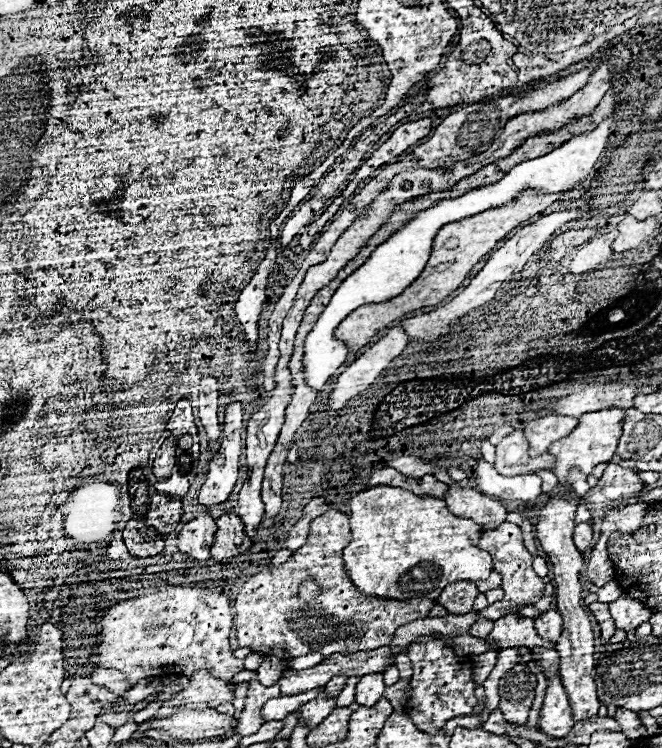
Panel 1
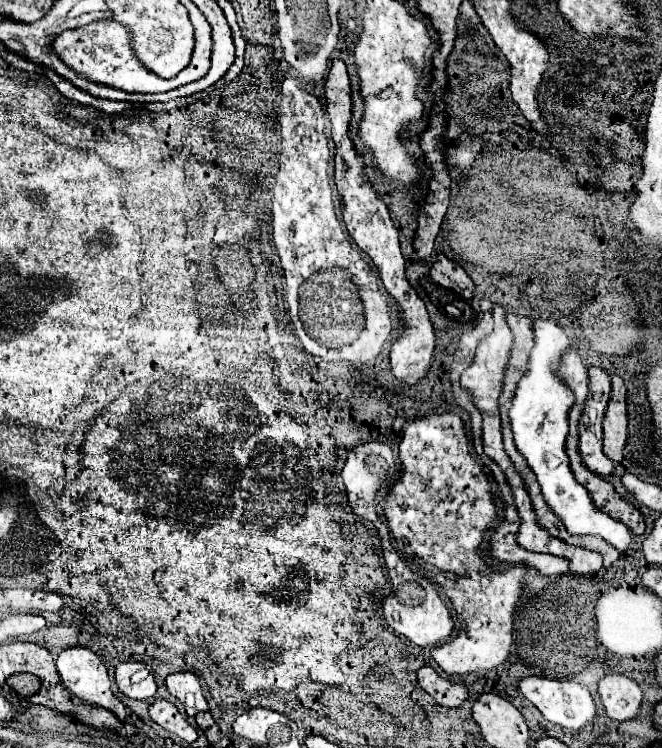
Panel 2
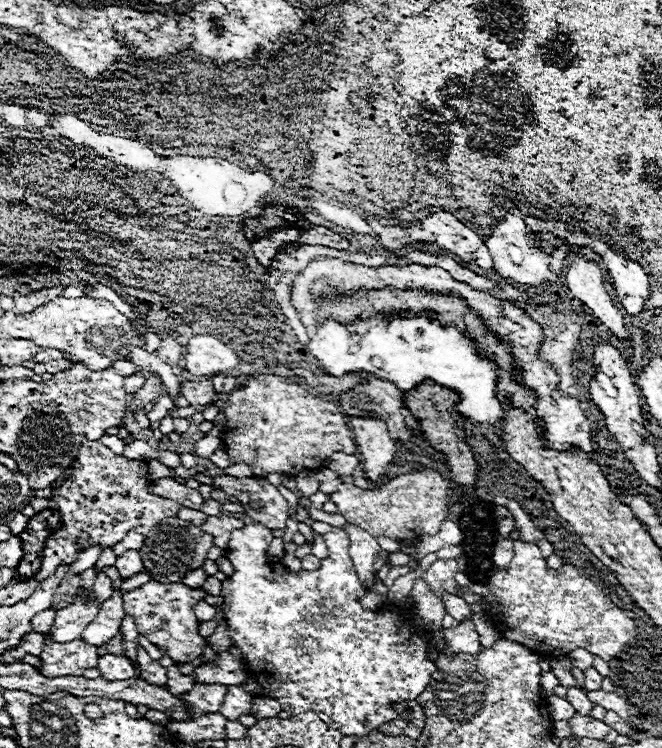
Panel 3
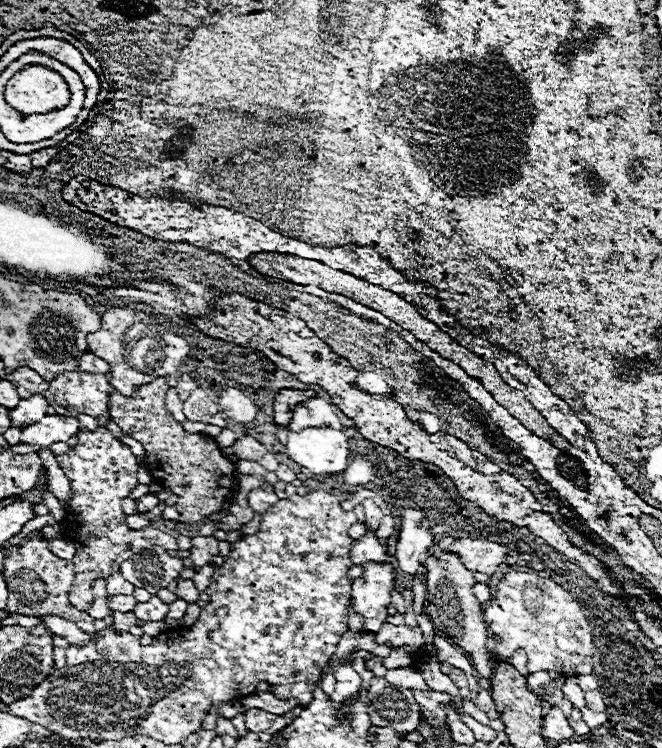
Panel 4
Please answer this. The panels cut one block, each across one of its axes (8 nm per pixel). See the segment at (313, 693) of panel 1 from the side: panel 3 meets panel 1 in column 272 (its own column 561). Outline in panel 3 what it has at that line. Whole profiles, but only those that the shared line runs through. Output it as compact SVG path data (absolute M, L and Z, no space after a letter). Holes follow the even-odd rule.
M548 696L548 714L552 720L568 720L572 714L576 714L574 706L558 696Z

